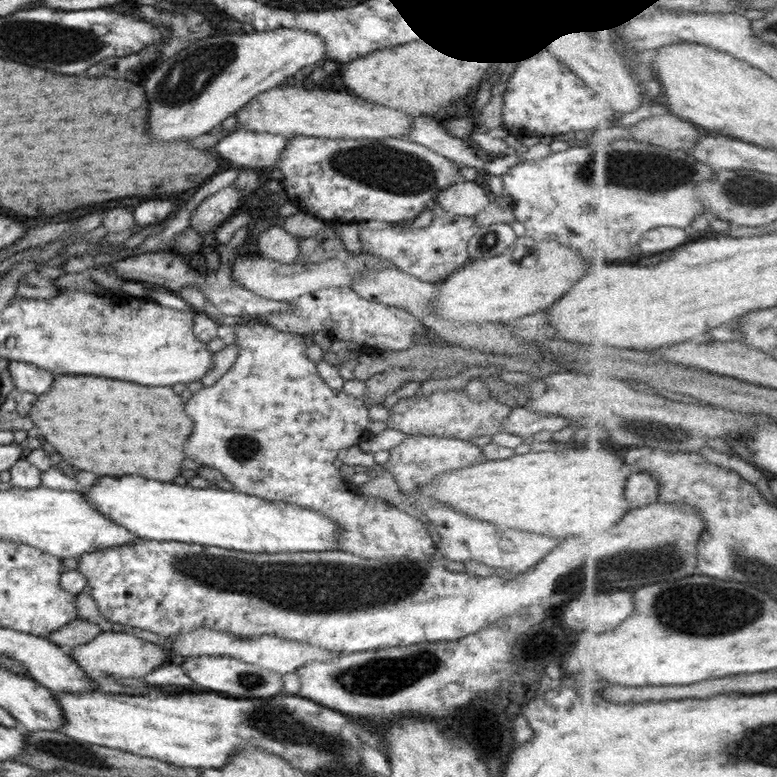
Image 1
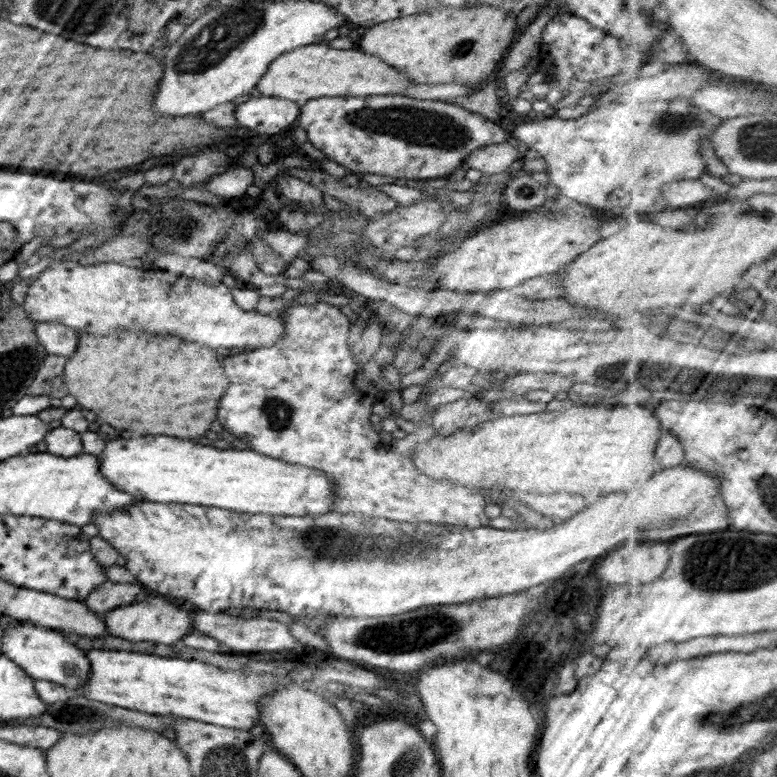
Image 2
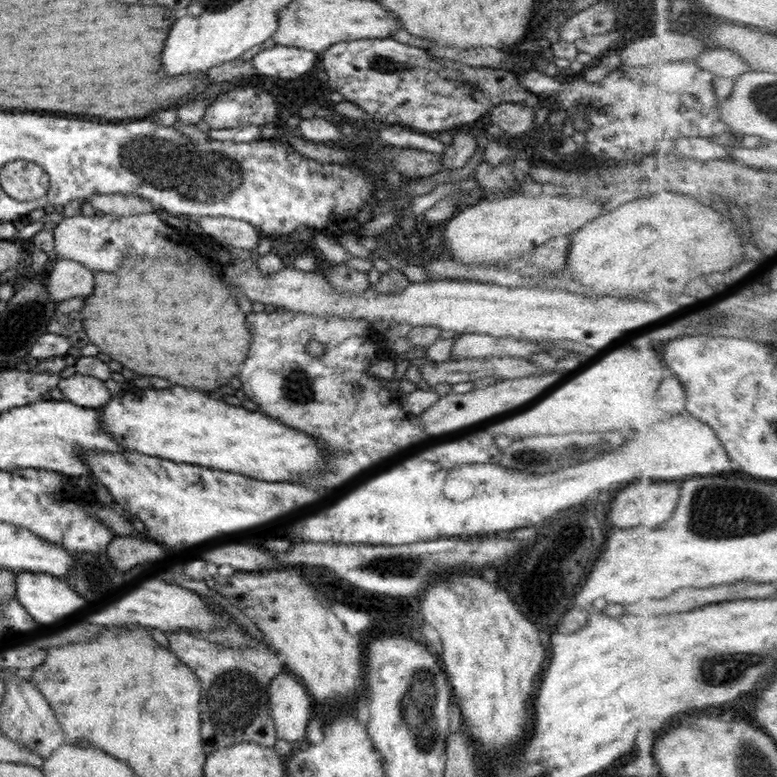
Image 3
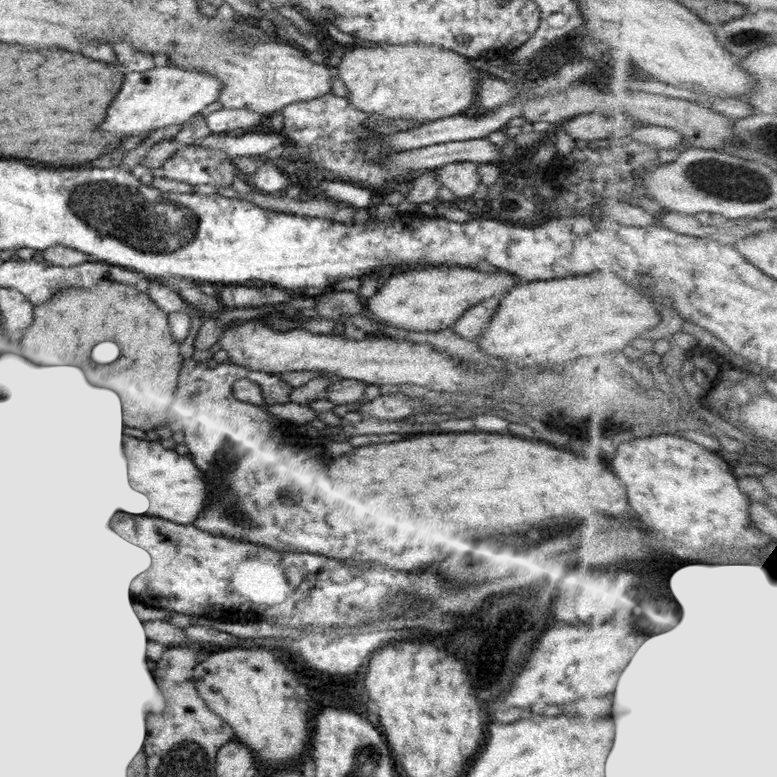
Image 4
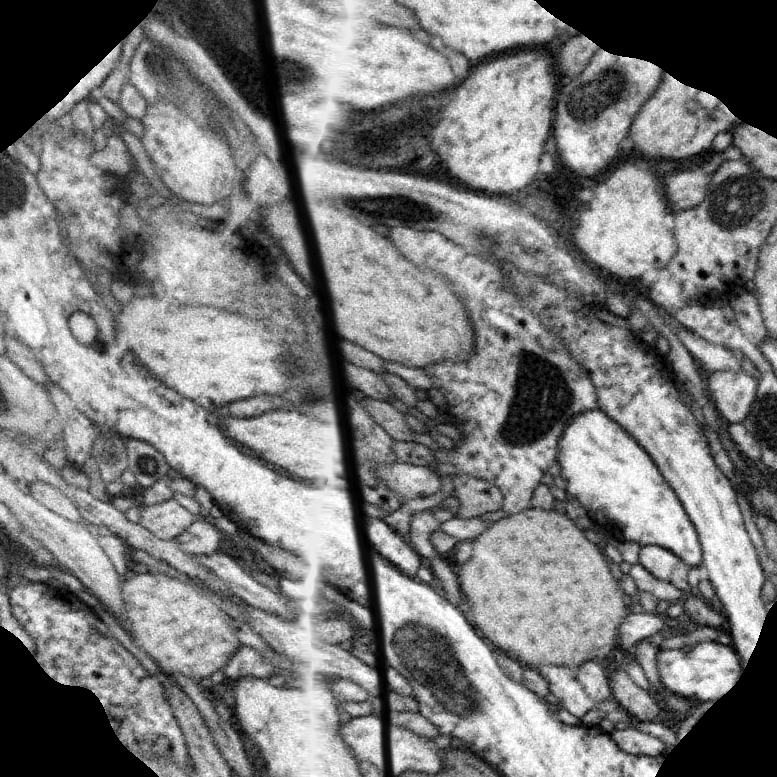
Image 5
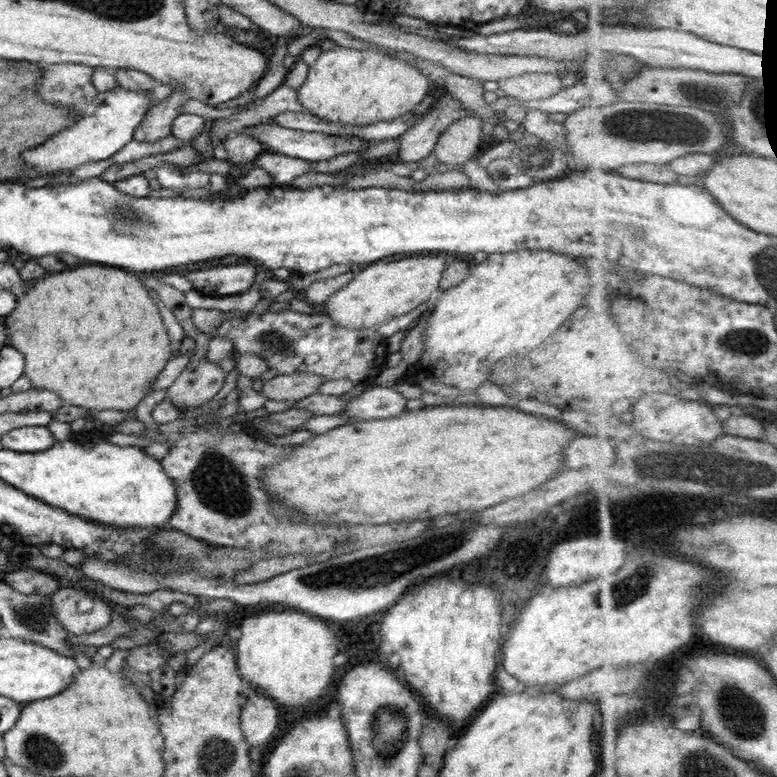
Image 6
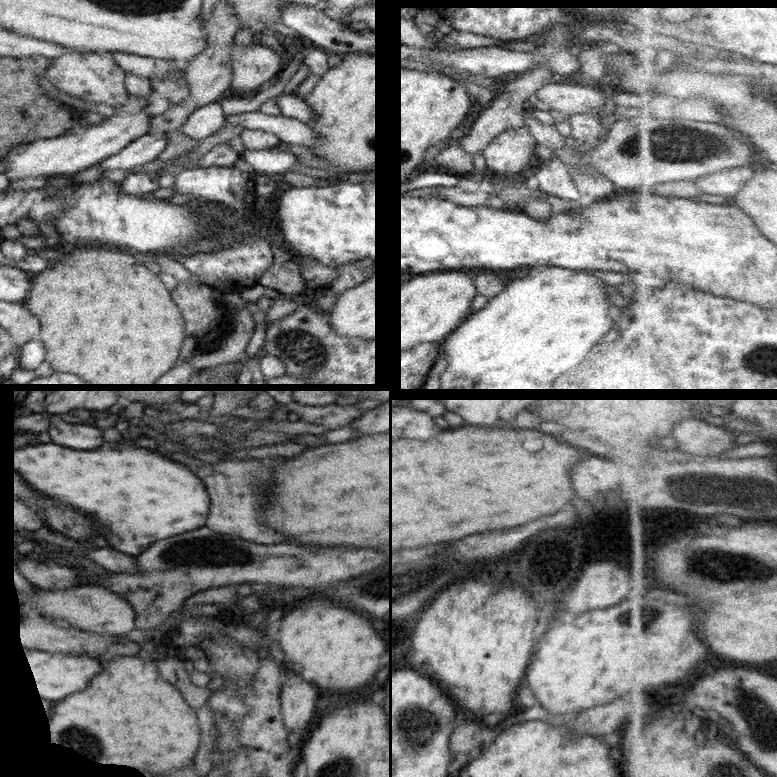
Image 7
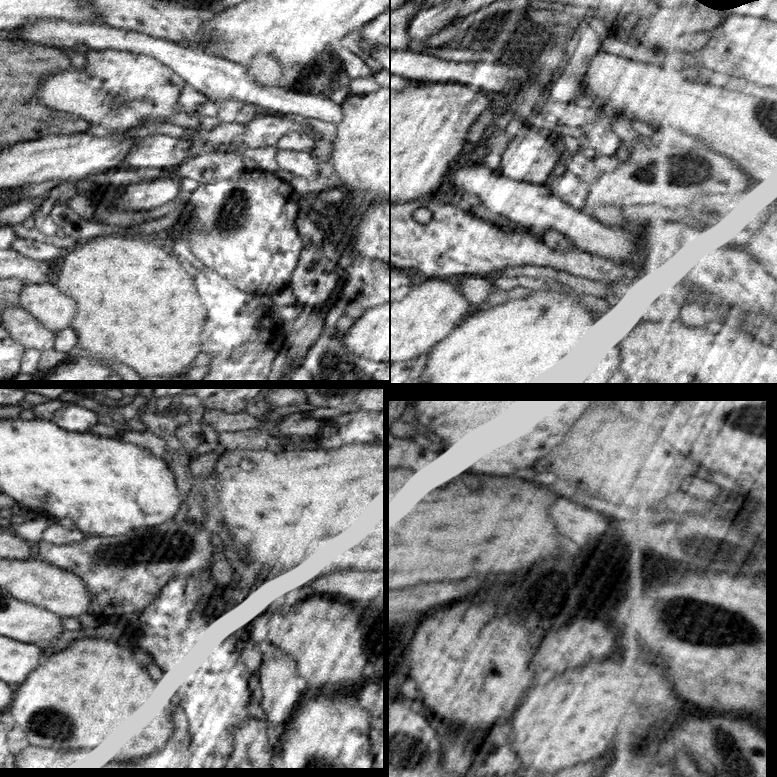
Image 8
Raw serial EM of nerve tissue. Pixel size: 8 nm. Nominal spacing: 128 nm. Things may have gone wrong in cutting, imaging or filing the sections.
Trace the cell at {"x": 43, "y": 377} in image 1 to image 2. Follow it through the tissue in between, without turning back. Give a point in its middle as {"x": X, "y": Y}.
{"x": 58, "y": 339}

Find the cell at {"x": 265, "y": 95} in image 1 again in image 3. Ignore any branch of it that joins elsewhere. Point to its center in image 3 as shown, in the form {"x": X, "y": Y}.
{"x": 318, "y": 19}

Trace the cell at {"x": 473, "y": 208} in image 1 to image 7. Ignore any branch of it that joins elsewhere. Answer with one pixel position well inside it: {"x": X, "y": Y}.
{"x": 512, "y": 152}

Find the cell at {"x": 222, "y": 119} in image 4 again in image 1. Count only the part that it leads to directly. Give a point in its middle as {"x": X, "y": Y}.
{"x": 247, "y": 149}

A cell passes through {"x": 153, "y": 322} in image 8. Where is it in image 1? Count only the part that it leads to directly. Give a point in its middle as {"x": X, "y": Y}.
{"x": 113, "y": 428}

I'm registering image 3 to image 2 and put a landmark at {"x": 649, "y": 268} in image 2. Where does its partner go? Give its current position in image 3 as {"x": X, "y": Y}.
{"x": 678, "y": 232}

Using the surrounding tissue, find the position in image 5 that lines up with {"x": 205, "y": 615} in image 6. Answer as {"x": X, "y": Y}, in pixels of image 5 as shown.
{"x": 645, "y": 315}

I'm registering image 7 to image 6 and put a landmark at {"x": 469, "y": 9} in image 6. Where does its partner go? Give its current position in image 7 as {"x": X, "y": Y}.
{"x": 521, "y": 23}

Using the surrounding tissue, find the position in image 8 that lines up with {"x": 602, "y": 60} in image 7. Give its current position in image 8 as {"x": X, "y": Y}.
{"x": 626, "y": 83}

